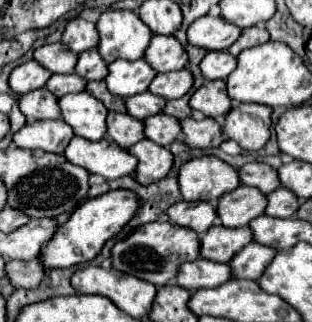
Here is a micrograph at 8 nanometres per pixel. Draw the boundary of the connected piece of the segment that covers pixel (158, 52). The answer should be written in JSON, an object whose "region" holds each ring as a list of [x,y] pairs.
{"region":[[[153,36],[151,46],[145,52],[145,60],[157,72],[171,72],[183,70],[189,62],[189,54],[175,36]]]}

